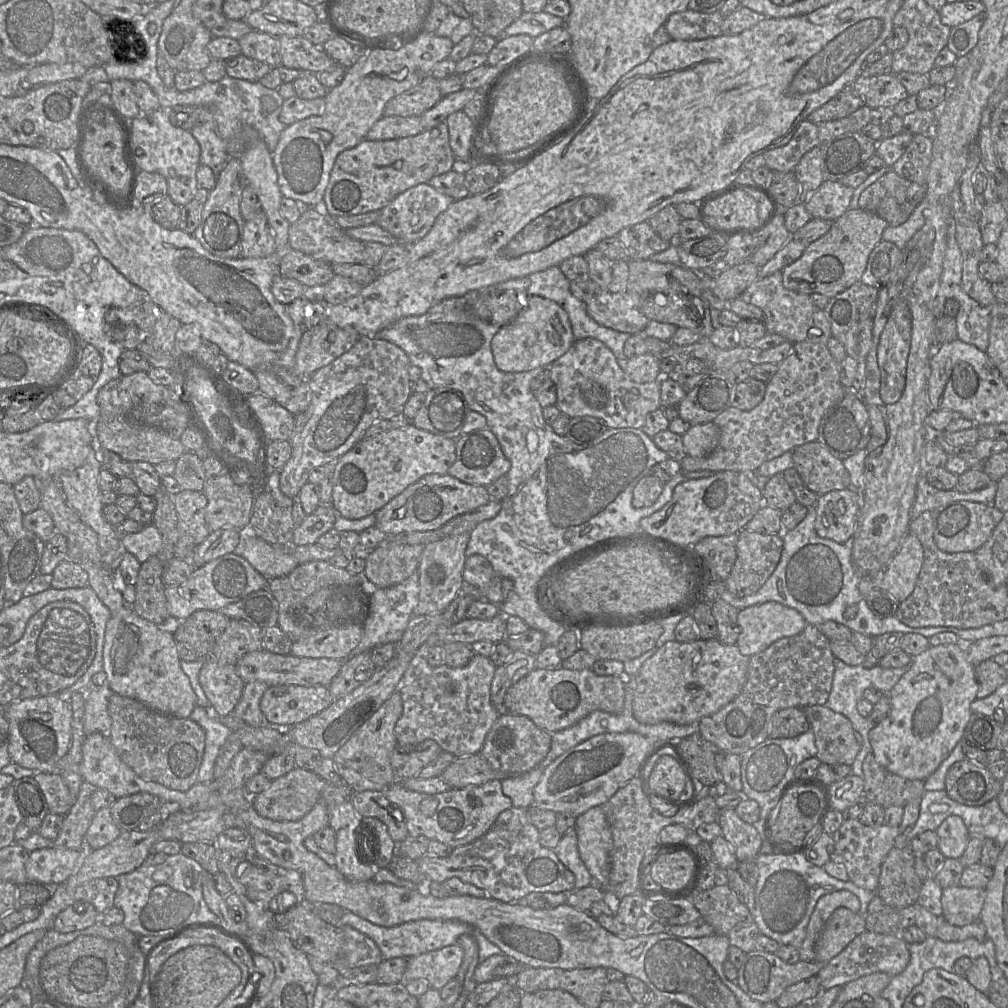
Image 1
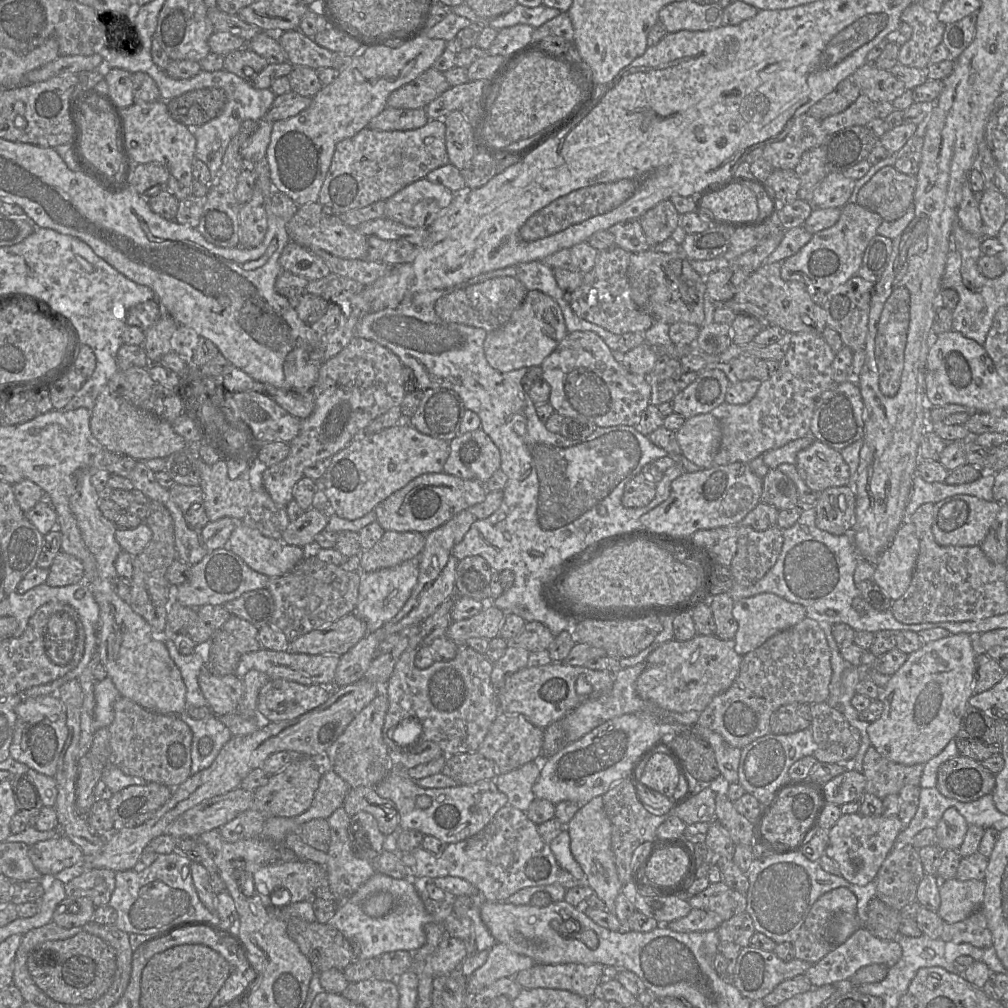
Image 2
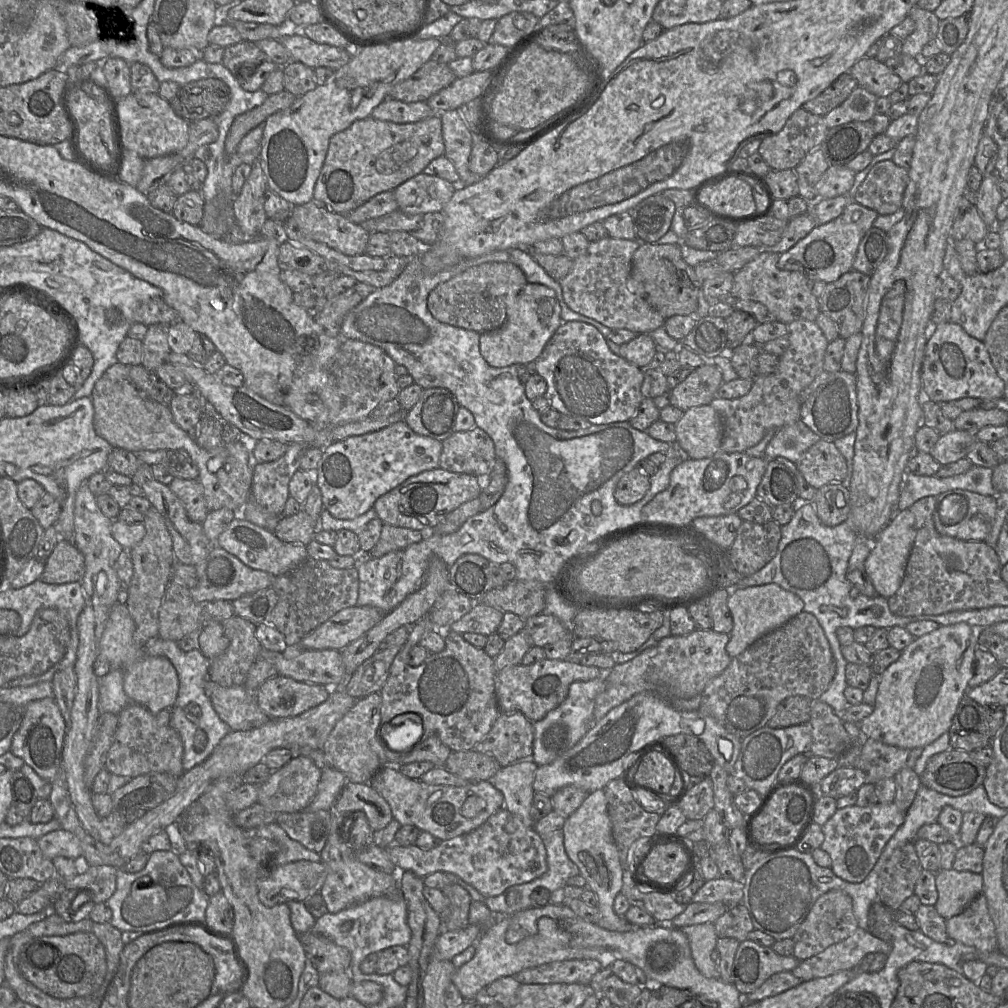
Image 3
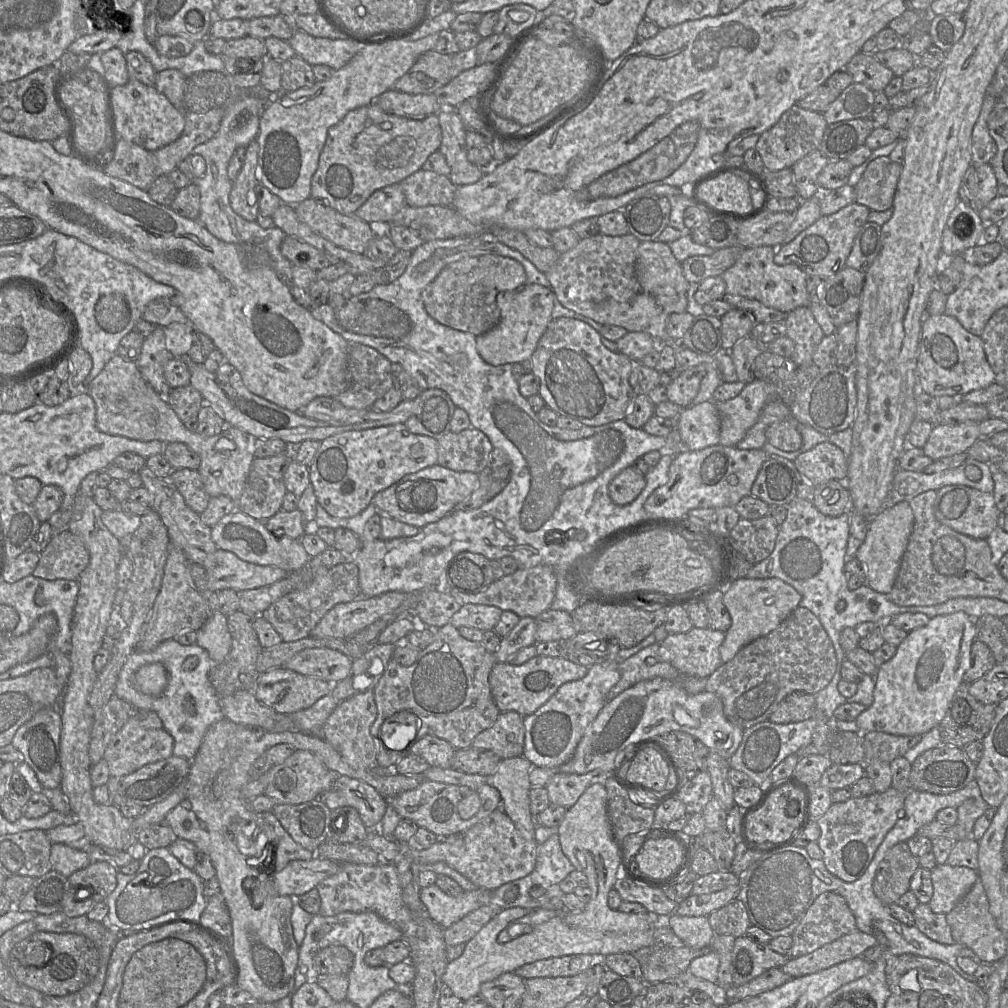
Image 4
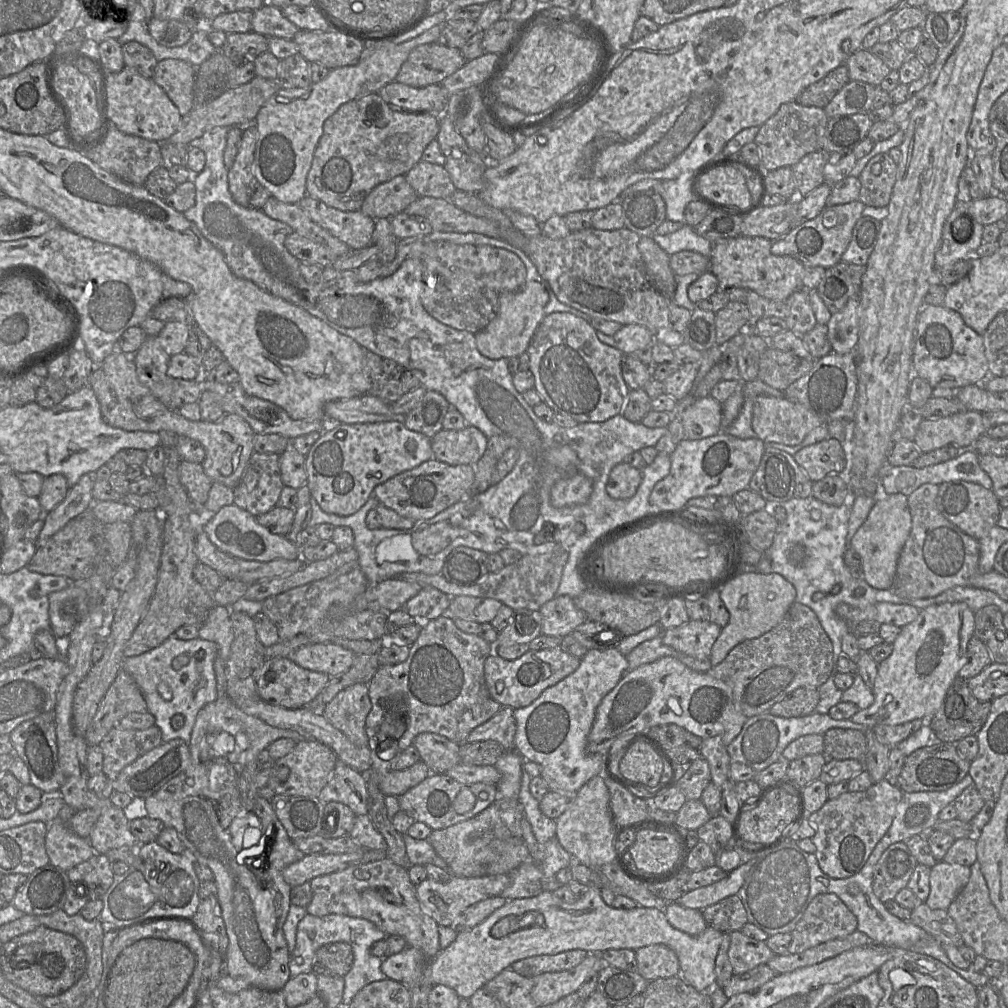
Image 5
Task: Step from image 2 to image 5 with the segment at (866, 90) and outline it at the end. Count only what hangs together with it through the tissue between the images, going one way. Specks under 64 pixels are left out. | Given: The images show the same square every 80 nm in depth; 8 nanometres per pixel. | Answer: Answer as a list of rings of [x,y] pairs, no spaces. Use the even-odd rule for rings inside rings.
[[[860,48],[845,62],[850,80],[862,81],[880,87],[882,80],[891,69],[870,50]]]

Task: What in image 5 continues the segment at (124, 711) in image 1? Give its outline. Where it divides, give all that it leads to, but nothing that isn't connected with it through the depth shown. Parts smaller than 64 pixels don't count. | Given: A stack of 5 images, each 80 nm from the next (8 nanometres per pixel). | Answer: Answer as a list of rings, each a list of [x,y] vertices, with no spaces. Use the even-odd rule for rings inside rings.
[[[155,725],[148,729],[112,729],[101,741],[103,772],[110,781],[115,781],[121,771],[137,758],[163,743],[161,730]]]

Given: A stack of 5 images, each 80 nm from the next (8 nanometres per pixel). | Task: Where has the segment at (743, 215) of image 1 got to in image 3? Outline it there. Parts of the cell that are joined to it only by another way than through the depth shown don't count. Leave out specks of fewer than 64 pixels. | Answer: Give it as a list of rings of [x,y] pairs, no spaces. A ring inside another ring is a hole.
[[[736,178],[705,188],[699,199],[723,214],[742,216],[756,211],[751,188],[745,181]]]

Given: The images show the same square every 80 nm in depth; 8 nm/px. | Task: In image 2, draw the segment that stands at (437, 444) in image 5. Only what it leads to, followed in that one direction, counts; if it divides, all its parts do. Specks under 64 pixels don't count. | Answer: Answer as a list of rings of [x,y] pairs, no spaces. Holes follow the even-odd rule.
[[[482,429],[457,435],[449,441],[450,454],[443,471],[485,485],[493,473],[501,469],[500,451]]]

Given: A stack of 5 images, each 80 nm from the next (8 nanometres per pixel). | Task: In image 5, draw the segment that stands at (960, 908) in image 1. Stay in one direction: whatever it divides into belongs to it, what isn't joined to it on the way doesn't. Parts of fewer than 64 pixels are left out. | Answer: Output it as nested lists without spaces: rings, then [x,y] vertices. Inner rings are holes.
[[[938,861],[930,873],[930,892],[924,902],[931,909],[947,910],[959,892],[968,883],[969,866]]]

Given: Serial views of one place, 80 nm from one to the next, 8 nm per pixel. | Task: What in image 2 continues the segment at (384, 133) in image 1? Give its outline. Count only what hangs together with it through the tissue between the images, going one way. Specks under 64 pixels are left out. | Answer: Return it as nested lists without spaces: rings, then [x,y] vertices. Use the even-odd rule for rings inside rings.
[[[386,107],[367,127],[380,131],[406,131],[423,127],[429,121],[425,108],[397,109]]]

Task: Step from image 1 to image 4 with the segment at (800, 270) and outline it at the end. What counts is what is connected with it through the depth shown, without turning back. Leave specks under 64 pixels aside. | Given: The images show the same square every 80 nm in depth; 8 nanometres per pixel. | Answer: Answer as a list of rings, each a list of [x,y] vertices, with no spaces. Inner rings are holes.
[[[853,202],[837,212],[821,216],[803,230],[791,242],[782,244],[775,251],[774,261],[778,265],[795,264],[806,274],[829,278],[846,266],[846,260],[853,247],[860,228],[868,221],[870,209]]]

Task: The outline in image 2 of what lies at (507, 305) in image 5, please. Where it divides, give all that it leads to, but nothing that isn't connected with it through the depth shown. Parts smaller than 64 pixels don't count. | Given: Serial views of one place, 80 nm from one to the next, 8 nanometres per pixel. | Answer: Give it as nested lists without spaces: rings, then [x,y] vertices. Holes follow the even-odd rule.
[[[530,290],[509,321],[499,329],[488,332],[483,344],[485,357],[489,365],[500,372],[541,366],[567,333],[564,316],[558,303],[541,291]]]

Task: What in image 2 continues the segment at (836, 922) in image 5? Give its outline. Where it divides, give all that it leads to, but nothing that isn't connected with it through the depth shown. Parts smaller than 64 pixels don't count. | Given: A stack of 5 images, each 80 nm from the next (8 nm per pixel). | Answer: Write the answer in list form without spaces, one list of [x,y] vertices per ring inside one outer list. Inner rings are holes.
[[[845,887],[823,894],[813,904],[793,942],[795,958],[814,964],[834,948],[829,942],[829,926],[838,912],[857,914],[857,897]]]

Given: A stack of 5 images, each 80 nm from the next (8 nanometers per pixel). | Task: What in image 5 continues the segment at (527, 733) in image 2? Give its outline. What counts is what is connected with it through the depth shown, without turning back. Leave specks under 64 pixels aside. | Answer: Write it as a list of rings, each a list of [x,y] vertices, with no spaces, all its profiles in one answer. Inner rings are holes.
[[[502,707],[491,719],[476,727],[467,737],[466,742],[498,742],[507,751],[515,751],[516,720],[514,709]]]

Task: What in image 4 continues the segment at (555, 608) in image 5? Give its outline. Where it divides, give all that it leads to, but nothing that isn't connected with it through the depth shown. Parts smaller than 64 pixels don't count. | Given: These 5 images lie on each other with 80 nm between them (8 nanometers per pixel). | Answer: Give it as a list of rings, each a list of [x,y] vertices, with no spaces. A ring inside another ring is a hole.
[[[548,609],[535,618],[535,642],[570,640],[576,634],[572,615],[562,610]]]

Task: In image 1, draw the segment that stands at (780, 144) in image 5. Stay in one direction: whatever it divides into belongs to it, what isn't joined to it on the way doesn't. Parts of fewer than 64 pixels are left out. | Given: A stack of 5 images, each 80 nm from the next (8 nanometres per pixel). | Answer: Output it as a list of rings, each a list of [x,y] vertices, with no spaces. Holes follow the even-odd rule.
[[[805,119],[786,145],[765,152],[763,158],[772,172],[794,172],[804,154],[820,144],[818,125]]]

